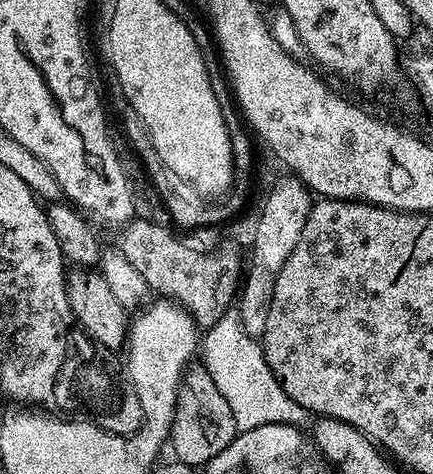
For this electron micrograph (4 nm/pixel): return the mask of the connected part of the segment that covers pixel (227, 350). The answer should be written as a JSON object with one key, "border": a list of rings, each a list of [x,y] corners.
{"border":[[[227,310],[211,328],[205,329],[200,356],[203,356],[201,359],[208,374],[212,374],[212,382],[216,382],[220,394],[224,394],[228,407],[232,409],[232,418],[236,418],[239,432],[269,424],[298,426],[303,423],[302,419],[307,419],[306,409],[282,389],[276,374],[272,374],[261,343],[250,336],[248,330],[244,330],[237,311]]]}

